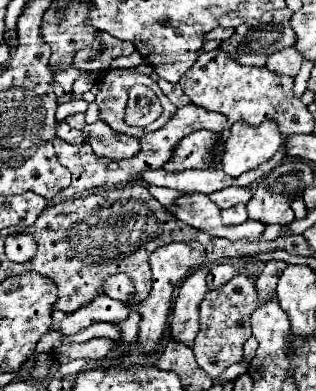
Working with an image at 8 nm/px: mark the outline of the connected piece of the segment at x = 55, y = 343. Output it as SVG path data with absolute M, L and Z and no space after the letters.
M49 331L47 335L43 335L41 339L39 339L39 343L37 343L37 349L35 349L35 353L51 353L51 351L55 351L61 343L63 343L63 333L61 331Z

